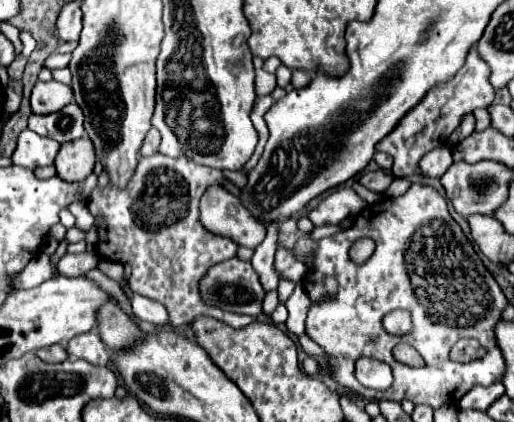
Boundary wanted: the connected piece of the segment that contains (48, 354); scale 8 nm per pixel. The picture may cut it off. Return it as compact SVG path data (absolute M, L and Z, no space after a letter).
M55 344L55 346L51 346L51 348L39 350L37 356L39 356L41 360L47 360L47 362L63 362L63 360L69 358L67 350L65 350L63 346L59 346L59 344Z

